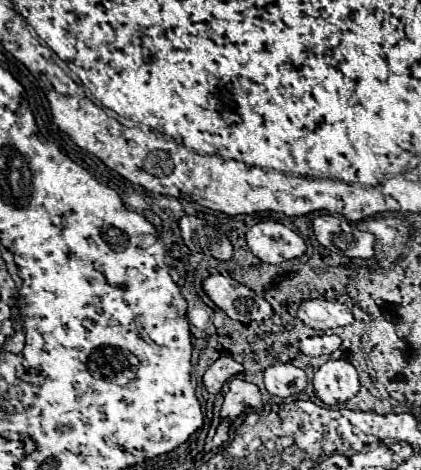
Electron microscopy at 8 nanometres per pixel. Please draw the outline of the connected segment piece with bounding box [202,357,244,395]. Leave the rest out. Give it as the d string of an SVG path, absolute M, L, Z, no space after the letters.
M220 357L218 361L214 361L208 369L206 369L206 373L204 373L204 387L208 389L208 393L220 393L220 389L222 389L222 385L230 379L230 377L234 377L234 375L238 375L238 373L242 373L244 371L244 367L238 363L238 361L234 361L232 357Z

